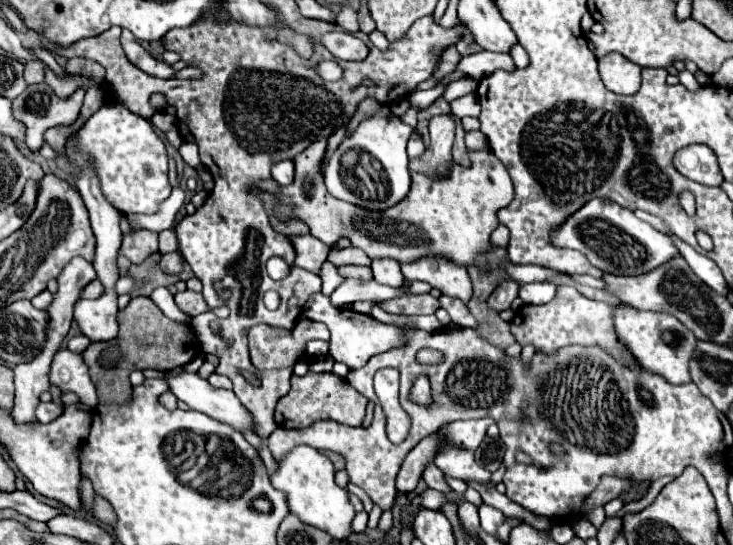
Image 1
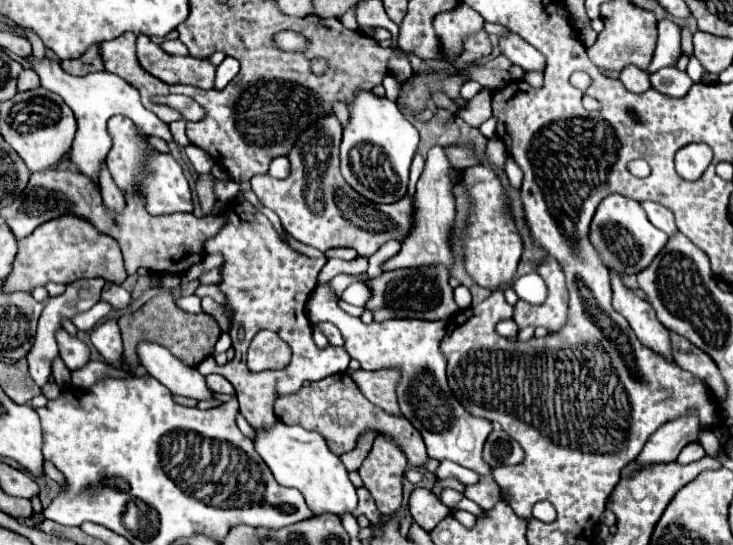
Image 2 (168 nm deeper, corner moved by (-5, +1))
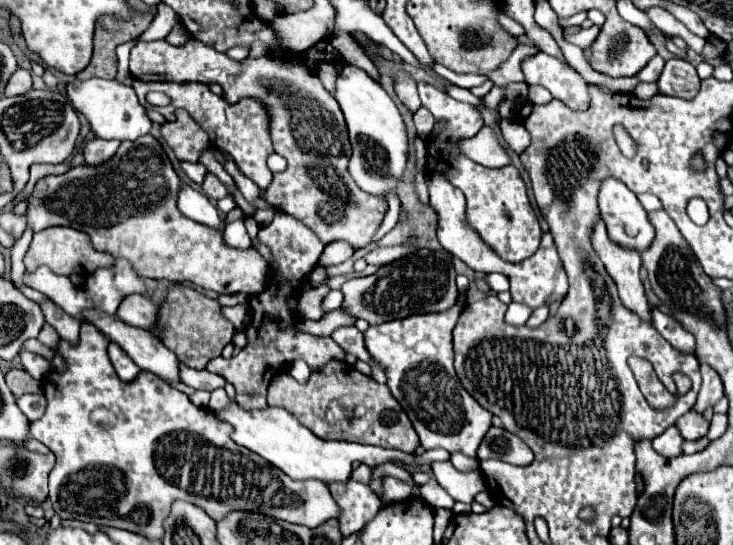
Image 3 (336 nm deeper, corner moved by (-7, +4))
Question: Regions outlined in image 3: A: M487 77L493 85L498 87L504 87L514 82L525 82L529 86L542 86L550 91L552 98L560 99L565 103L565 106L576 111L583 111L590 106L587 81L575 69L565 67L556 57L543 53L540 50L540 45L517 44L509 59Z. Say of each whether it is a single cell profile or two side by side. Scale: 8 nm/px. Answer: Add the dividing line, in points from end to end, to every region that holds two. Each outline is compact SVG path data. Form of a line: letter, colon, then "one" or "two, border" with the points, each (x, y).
A: two, border (539, 50), (535, 53), (530, 53), (521, 61), (520, 68), (524, 78), (523, 81)

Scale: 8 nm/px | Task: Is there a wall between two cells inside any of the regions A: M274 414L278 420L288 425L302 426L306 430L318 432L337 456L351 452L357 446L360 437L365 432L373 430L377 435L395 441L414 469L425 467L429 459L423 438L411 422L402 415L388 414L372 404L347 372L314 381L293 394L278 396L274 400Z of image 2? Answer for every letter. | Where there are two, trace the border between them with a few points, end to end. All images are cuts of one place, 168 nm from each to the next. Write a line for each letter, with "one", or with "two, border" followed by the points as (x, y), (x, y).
A: one

